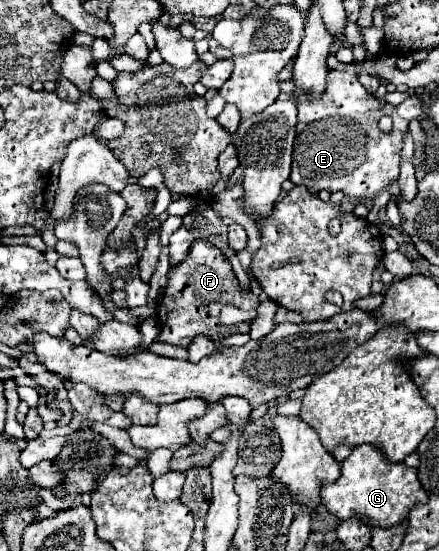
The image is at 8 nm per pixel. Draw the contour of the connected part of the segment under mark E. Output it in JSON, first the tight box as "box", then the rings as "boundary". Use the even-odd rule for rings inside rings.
{"box":[289,70,423,198],"boundary":[[[331,70],[327,88],[319,98],[307,100],[303,94],[295,100],[299,106],[299,122],[289,180],[307,186],[315,194],[321,190],[343,190],[353,198],[373,198],[387,188],[399,176],[399,152],[405,130],[411,118],[419,120],[423,116],[419,96],[409,96],[399,106],[381,104],[361,86],[355,72]],[[383,114],[393,118],[393,130],[389,134],[383,134],[377,124]]]}

